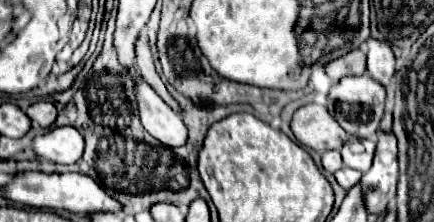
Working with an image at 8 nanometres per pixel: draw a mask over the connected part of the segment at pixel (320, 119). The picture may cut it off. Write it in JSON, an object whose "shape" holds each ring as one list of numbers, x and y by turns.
{"shape":[[307,104,299,108,293,114,291,130,303,146,309,146,319,154,339,150,347,140,347,132,337,124,337,120,333,120,327,106,321,104]]}

